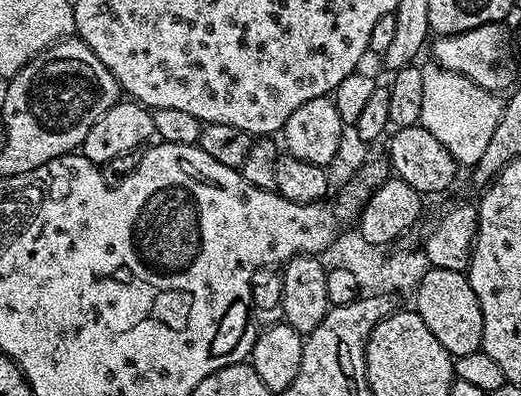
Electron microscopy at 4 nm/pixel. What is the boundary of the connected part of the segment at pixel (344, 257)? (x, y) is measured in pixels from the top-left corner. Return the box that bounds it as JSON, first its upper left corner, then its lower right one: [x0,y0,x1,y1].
[318,231,431,298]

